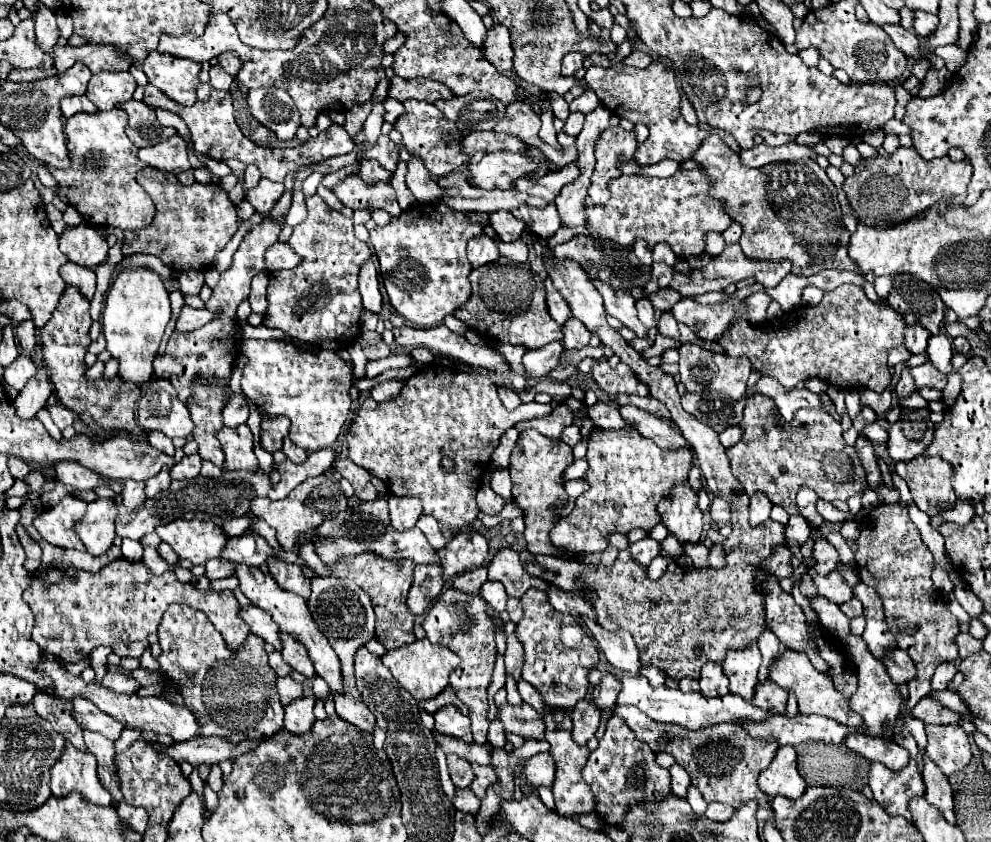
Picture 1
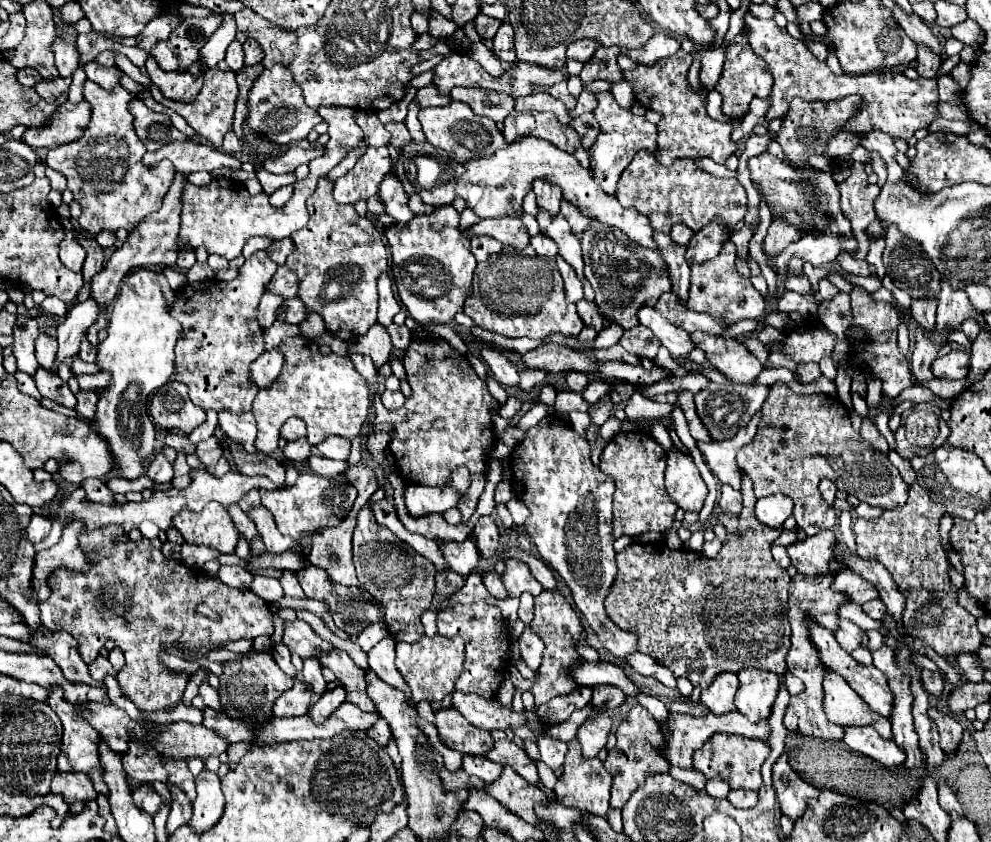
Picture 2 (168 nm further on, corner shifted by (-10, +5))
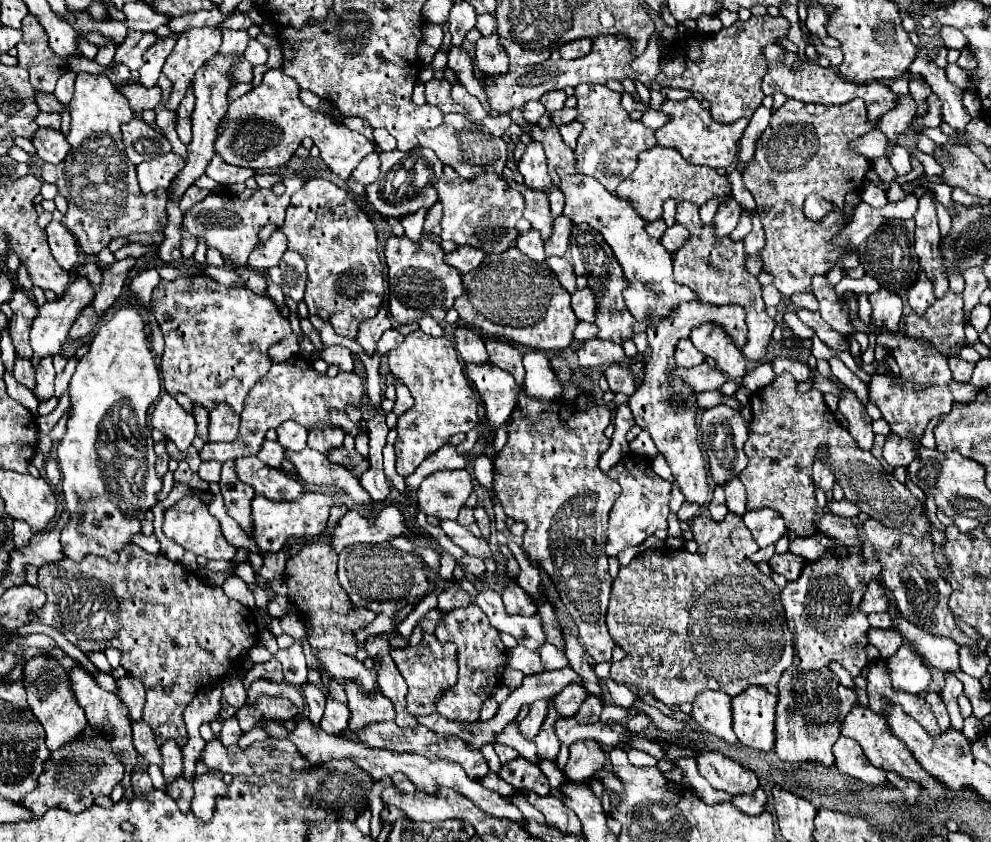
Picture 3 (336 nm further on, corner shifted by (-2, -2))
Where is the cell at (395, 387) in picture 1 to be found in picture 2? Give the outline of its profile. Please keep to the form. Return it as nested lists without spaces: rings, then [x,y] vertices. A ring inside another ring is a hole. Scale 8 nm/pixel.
[[[385,390],[385,392],[381,394],[381,402],[383,402],[383,406],[385,406],[387,410],[397,410],[397,408],[401,408],[401,406],[403,406],[405,396],[403,396],[403,392],[401,392],[401,390],[397,390],[397,392]]]

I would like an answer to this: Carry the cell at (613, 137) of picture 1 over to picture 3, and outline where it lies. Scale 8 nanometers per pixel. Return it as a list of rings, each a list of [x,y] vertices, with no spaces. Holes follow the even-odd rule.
[[[577,85],[575,97],[577,121],[583,125],[575,149],[575,167],[581,175],[595,177],[607,191],[615,195],[617,185],[633,173],[637,165],[637,155],[657,145],[655,133],[647,129],[641,121],[631,121],[629,113],[621,105],[621,93],[611,91],[605,85]]]

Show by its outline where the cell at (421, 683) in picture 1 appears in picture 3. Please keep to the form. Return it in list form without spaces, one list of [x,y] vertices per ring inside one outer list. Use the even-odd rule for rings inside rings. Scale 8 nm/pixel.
[[[425,633],[417,647],[391,649],[391,657],[407,681],[407,711],[415,717],[435,713],[437,699],[457,683],[457,649],[453,643],[439,643],[435,635]]]

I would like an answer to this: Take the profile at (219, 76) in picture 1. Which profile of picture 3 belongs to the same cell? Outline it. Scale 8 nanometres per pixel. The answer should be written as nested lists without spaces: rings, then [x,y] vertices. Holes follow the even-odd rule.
[[[223,29],[223,45],[221,45],[221,55],[225,57],[231,57],[231,55],[241,55],[245,51],[245,45],[249,43],[249,33],[247,29],[239,29],[239,31],[233,31],[233,29]]]

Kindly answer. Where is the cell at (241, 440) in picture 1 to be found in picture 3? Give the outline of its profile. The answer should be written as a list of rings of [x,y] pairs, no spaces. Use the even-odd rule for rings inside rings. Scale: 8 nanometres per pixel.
[[[217,403],[209,411],[209,441],[233,441],[239,433],[239,415],[229,405]]]

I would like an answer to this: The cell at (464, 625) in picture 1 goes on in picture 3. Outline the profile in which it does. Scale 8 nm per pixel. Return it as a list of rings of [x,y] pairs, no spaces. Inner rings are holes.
[[[469,605],[455,609],[453,613],[441,613],[435,635],[441,643],[453,641],[457,645],[459,659],[459,683],[437,701],[437,713],[451,721],[477,721],[481,705],[499,685],[507,663],[507,649],[499,639],[499,631],[489,623],[487,615],[477,605]]]

